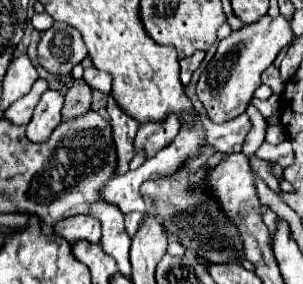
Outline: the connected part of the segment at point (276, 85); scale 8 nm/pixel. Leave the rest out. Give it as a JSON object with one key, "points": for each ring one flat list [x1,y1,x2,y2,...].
{"points":[[269,66,265,72,263,72,263,84,267,84,271,90,273,90,273,94,281,94,283,92,283,88,285,88,285,82,281,80,281,74,279,74,279,68,275,68,275,66]]}

